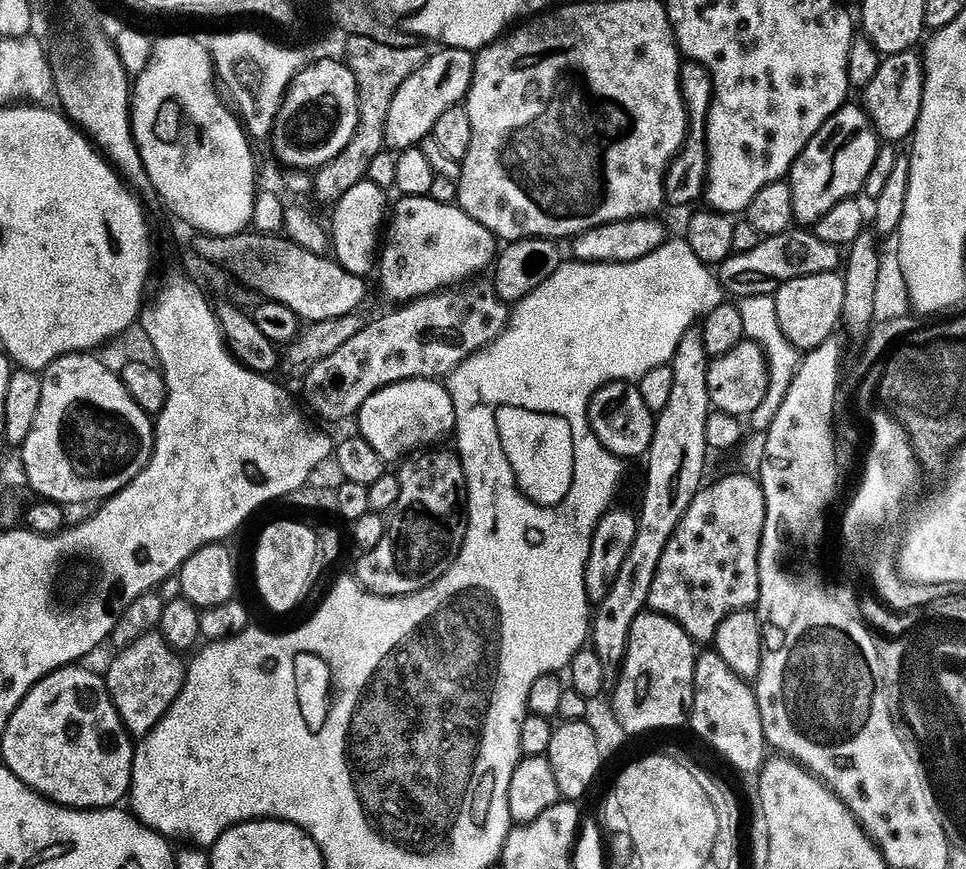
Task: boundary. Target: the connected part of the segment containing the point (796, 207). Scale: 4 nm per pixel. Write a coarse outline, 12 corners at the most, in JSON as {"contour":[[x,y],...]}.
{"contour":[[859,103],[810,138],[786,177],[797,225],[859,197],[882,141]]}

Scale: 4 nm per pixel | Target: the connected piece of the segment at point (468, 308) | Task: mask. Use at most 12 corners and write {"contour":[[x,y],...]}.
{"contour":[[473,278],[369,319],[303,377],[322,419],[446,378],[510,315]]}

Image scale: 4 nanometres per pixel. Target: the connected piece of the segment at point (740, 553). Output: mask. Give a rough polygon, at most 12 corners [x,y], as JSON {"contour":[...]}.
{"contour":[[755,475],[701,487],[651,611],[700,646],[760,600]]}

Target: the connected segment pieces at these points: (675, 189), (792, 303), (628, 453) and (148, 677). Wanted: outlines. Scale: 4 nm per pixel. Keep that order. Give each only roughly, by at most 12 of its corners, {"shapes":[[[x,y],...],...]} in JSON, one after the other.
{"shapes":[[[680,65],[688,136],[664,175],[670,209],[699,201],[708,183],[706,122],[712,79]],[[843,275],[794,278],[774,293],[778,326],[807,354],[837,335]],[[635,383],[596,391],[588,425],[625,462],[647,457],[656,416]],[[159,634],[115,653],[108,693],[133,738],[162,722],[185,661]]]}

